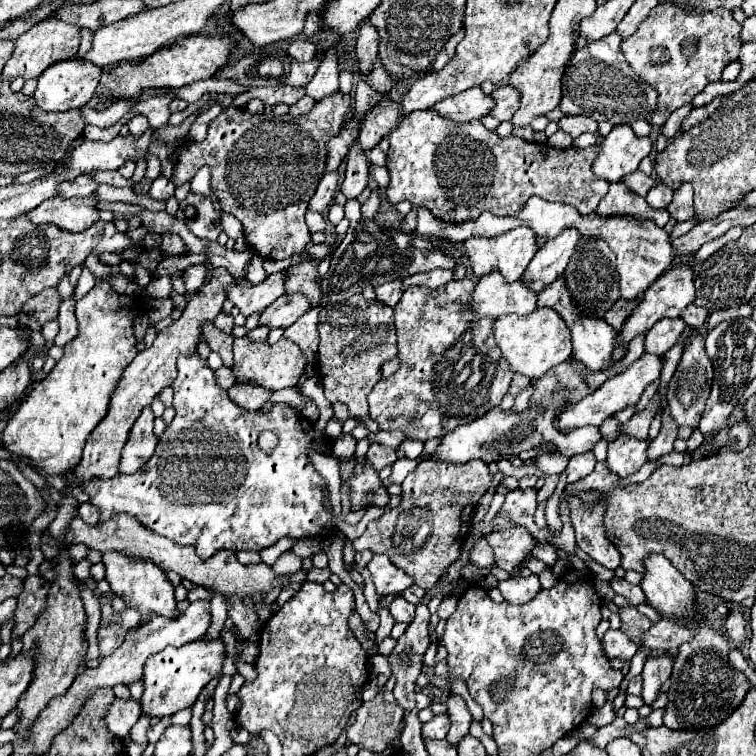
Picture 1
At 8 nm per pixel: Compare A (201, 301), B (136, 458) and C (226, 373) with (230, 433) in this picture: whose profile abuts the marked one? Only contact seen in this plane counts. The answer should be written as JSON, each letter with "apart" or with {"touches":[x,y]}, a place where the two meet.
{"A":{"touches":[176,365]},"B":{"touches":[144,464]},"C":{"touches":[219,383]}}

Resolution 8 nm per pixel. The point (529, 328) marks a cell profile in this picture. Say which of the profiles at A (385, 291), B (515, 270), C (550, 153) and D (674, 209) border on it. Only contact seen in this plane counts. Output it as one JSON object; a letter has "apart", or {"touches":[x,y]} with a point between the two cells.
{"A":"apart","B":"apart","C":"apart","D":"apart"}

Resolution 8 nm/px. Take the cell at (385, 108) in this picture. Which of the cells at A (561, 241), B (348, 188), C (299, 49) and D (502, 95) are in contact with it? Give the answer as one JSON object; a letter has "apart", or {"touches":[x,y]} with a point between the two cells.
{"A":"apart","B":{"touches":[361,145]},"C":"apart","D":"apart"}

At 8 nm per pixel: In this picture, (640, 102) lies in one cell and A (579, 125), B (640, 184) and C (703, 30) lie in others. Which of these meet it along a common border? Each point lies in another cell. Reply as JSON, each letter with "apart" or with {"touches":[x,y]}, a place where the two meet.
{"A":{"touches":[583,115]},"B":"apart","C":{"touches":[641,79]}}

